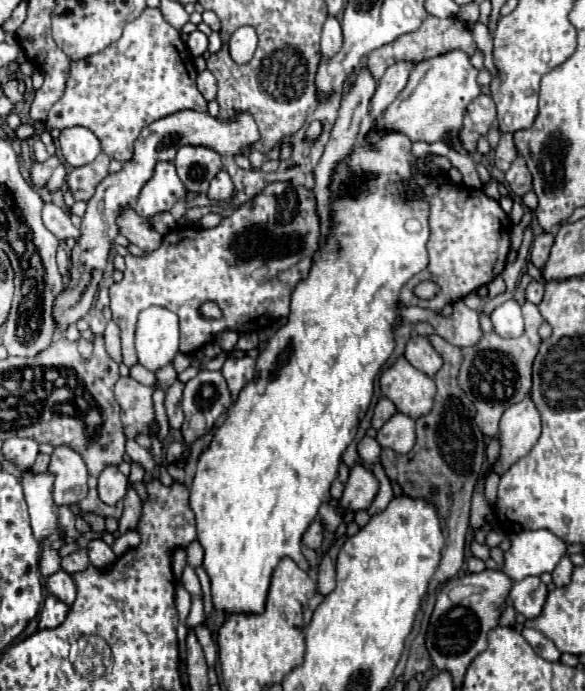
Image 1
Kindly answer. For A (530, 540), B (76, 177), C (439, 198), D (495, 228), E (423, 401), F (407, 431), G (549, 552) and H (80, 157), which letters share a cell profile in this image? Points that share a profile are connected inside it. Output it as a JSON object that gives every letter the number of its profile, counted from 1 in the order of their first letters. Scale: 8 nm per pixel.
{"A":1,"B":2,"C":3,"D":3,"E":4,"F":5,"G":1,"H":6}

